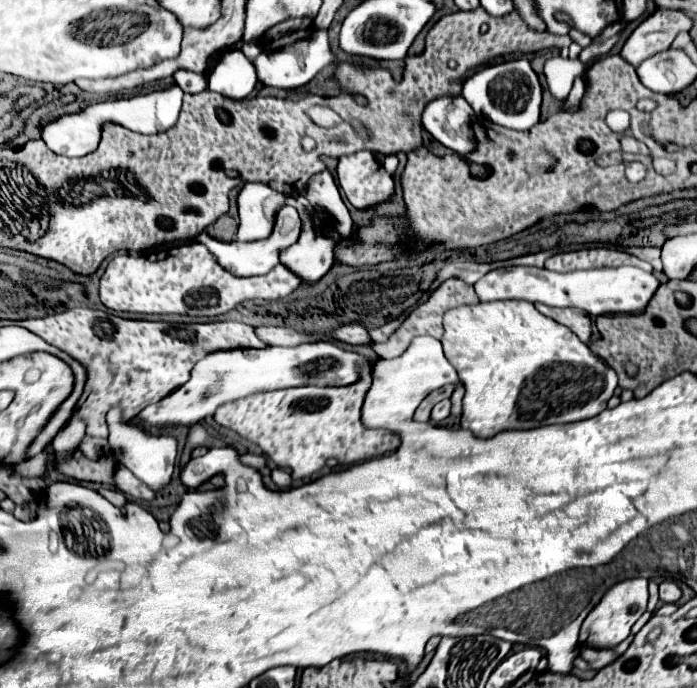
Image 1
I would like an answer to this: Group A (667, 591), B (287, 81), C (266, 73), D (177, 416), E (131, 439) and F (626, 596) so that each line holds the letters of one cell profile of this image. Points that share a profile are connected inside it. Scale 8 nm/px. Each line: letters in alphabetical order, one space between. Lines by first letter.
A
B C
D
E
F

